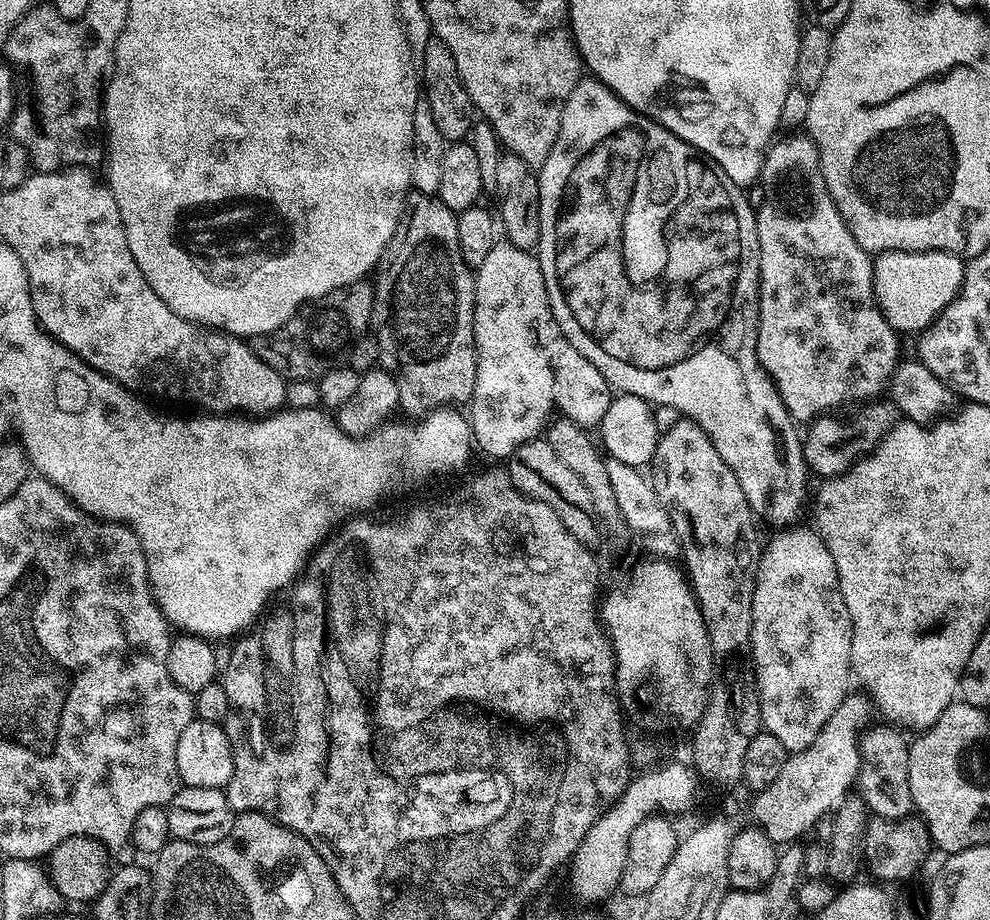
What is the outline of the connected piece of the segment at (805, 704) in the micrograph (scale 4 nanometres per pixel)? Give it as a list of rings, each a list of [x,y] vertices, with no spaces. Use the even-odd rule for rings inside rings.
[[[805,522],[805,524],[788,524],[785,526],[782,532],[772,532],[763,541],[762,539],[757,543],[756,546],[756,561],[753,564],[752,571],[752,582],[751,582],[751,594],[748,599],[747,606],[747,626],[745,628],[745,644],[748,647],[748,656],[751,662],[751,674],[753,677],[753,692],[756,698],[756,714],[757,717],[762,721],[763,727],[776,735],[781,742],[788,745],[789,749],[799,750],[804,748],[805,745],[811,743],[815,736],[823,728],[823,724],[830,718],[835,708],[838,707],[840,701],[844,699],[846,695],[846,689],[844,689],[844,668],[846,672],[846,665],[849,663],[850,657],[848,655],[848,642],[850,639],[850,625],[846,618],[846,610],[842,610],[842,598],[838,598],[838,578],[834,574],[834,562],[830,562],[830,550],[826,550],[826,542],[820,537],[819,532],[816,531],[815,527],[811,523]]]

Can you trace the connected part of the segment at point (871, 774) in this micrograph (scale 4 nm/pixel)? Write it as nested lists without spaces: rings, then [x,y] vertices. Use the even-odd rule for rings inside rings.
[[[878,728],[874,732],[869,731],[863,741],[863,762],[860,765],[858,796],[864,801],[867,811],[875,819],[903,822],[909,819],[914,812],[910,794],[908,744],[904,742],[896,744],[896,736],[891,732],[893,729],[888,728]]]

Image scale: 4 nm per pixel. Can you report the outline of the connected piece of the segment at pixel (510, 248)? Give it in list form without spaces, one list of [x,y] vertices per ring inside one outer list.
[[[497,242],[490,246],[490,250],[486,250],[486,254],[475,265],[476,285],[474,286],[474,314],[472,315],[472,361],[474,362],[474,370],[472,371],[472,384],[468,387],[466,393],[466,403],[468,411],[472,417],[472,426],[476,429],[476,441],[480,447],[481,453],[485,457],[493,456],[493,461],[504,462],[518,450],[523,448],[531,448],[534,445],[546,441],[547,434],[551,430],[554,422],[558,418],[569,421],[586,433],[591,433],[597,427],[602,418],[602,410],[606,410],[606,402],[610,395],[604,383],[594,374],[594,370],[590,370],[590,366],[586,362],[582,362],[582,358],[575,356],[561,340],[556,329],[552,327],[552,319],[548,313],[546,306],[546,298],[542,290],[542,278],[540,277],[540,264],[536,260],[533,253],[526,250],[518,250],[518,246],[507,242]]]

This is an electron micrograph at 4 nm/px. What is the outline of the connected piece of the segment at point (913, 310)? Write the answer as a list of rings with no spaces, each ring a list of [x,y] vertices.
[[[881,252],[872,265],[877,303],[897,333],[925,332],[960,293],[960,288],[964,285],[965,269],[965,261],[953,252]]]

